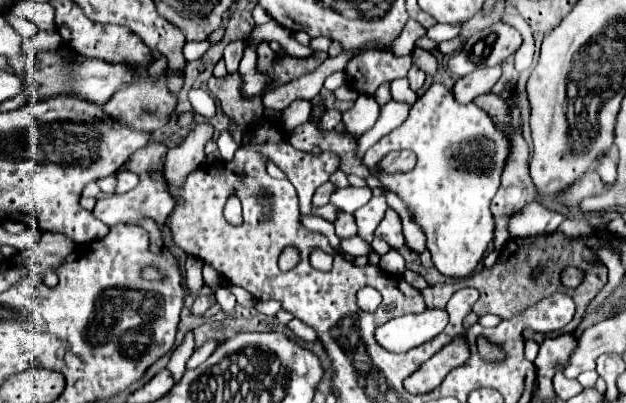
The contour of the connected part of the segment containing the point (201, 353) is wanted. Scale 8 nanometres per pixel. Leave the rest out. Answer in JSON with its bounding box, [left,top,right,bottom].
[187,340,217,368]

